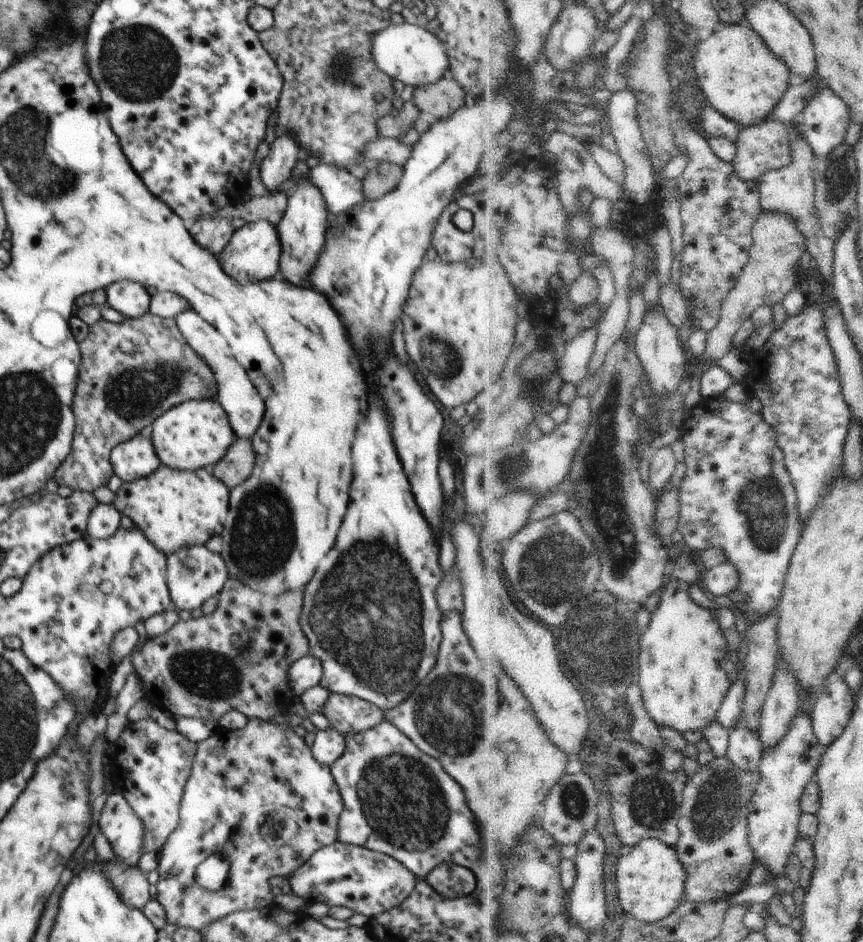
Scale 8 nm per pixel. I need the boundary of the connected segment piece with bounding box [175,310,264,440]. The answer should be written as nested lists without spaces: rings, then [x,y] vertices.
[[[192,310],[182,312],[180,316],[176,316],[175,323],[184,335],[184,338],[188,341],[188,344],[194,349],[194,352],[212,370],[217,386],[217,394],[214,398],[217,399],[220,406],[226,411],[235,436],[244,438],[244,440],[250,440],[256,434],[256,430],[258,430],[258,426],[262,422],[262,416],[264,416],[264,400],[260,398],[258,390],[248,380],[244,368],[232,356],[226,340],[208,322],[204,322],[196,312],[192,312]]]

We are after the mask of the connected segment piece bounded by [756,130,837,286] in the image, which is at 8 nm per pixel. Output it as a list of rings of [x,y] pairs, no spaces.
[[[792,130],[794,148],[794,160],[786,168],[766,172],[764,176],[756,180],[760,184],[762,195],[762,208],[765,212],[778,212],[778,214],[790,214],[794,220],[798,220],[798,228],[808,238],[806,246],[816,260],[821,275],[830,286],[834,283],[834,270],[836,264],[836,244],[830,236],[826,236],[822,228],[822,220],[816,206],[817,182],[815,179],[815,167],[818,161],[816,152],[806,136],[797,136]]]

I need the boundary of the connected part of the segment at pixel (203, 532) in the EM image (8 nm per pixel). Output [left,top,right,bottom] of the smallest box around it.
[113,465,229,556]

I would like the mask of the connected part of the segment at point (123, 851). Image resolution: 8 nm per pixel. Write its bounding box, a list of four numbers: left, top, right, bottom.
[97,792,144,860]

